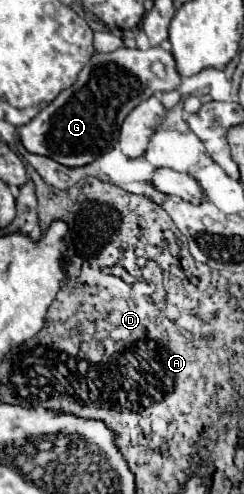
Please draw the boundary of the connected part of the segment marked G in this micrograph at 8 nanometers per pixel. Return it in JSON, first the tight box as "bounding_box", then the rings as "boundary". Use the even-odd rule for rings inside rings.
{"bounding_box":[20,47,182,167],"boundary":[[[120,47],[116,51],[110,53],[96,53],[86,67],[80,71],[78,81],[64,89],[48,107],[44,107],[28,125],[20,127],[20,141],[24,143],[24,147],[30,153],[36,155],[46,155],[52,157],[54,161],[66,165],[66,167],[80,167],[80,165],[88,165],[90,161],[94,161],[96,157],[100,157],[104,151],[108,151],[110,147],[116,145],[118,141],[118,133],[120,133],[120,125],[124,121],[124,117],[144,99],[148,99],[152,93],[164,93],[164,91],[172,91],[178,89],[182,77],[176,71],[176,63],[172,63],[172,53],[164,51],[162,47],[150,47],[146,51],[142,49],[128,49],[128,47]],[[152,61],[162,61],[166,67],[166,79],[158,79],[154,73],[150,73],[150,63]]]}

